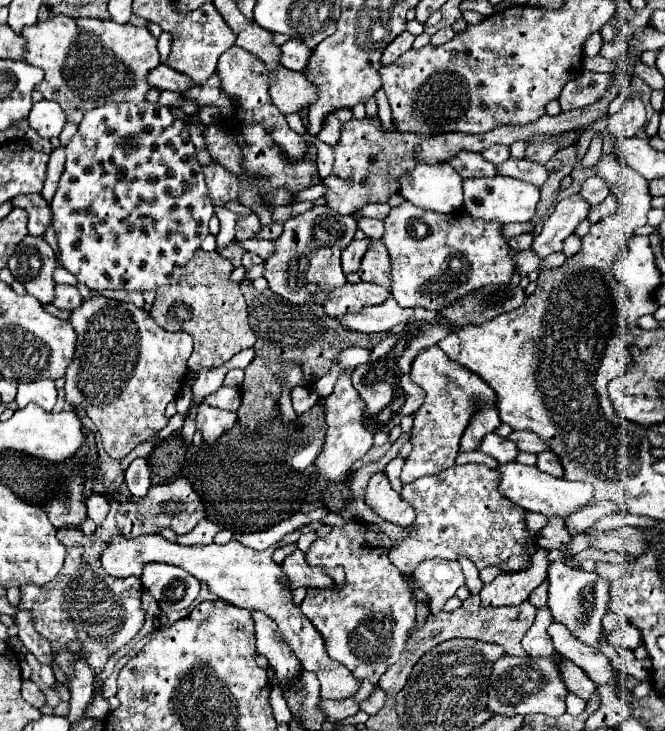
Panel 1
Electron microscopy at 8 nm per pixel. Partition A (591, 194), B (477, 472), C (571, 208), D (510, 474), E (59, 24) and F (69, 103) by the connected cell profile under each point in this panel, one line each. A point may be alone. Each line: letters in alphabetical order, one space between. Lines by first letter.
A
B
C
D
E F

